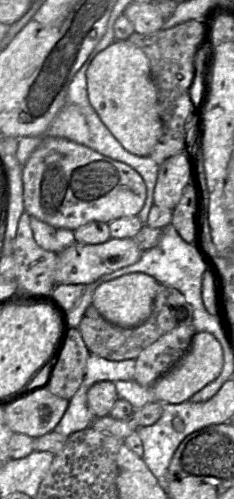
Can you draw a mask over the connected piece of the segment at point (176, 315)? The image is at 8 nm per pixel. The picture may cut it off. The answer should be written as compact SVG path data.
M160 284L159 291L154 300L152 313L140 326L122 328L114 325L103 318L93 305L90 305L78 329L90 354L95 354L109 361L135 360L144 349L156 342L161 336L177 327L192 325L193 318L193 307L184 295L173 287Z

